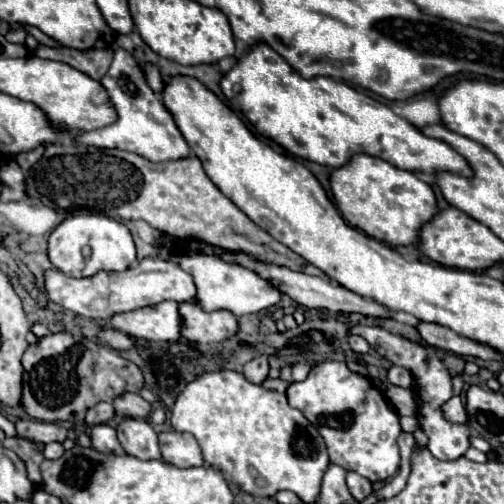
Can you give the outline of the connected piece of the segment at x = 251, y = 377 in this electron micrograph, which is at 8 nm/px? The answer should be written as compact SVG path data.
M256 356L244 364L244 372L248 382L262 384L268 378L268 356Z

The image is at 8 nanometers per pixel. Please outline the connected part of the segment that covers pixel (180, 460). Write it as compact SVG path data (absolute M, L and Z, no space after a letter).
M162 432L158 434L158 444L162 452L162 460L176 468L202 466L204 458L200 446L190 434L184 432Z

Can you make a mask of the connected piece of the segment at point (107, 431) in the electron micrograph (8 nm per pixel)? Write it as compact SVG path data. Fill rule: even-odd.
M108 424L92 426L90 440L92 440L92 448L102 454L118 454L118 456L124 454L124 450L116 450L116 430Z

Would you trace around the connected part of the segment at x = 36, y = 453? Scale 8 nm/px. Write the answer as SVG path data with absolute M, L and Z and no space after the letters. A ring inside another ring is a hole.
M6 438L2 442L4 448L8 450L14 450L26 464L26 472L28 472L28 478L34 482L34 484L40 484L40 462L44 460L40 448L36 446L36 442L28 440L28 438Z

